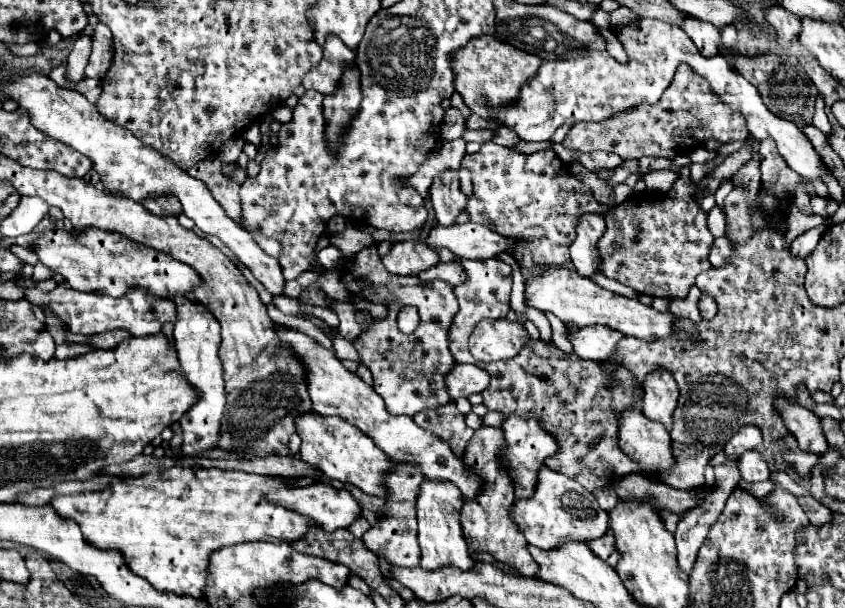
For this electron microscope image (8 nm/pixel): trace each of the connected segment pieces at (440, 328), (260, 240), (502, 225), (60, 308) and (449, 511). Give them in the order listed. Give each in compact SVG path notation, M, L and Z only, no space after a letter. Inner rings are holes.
M370 245L370 249L362 249L362 259L356 257L356 267L344 273L344 277L348 275L354 277L352 281L360 281L360 285L352 287L356 289L352 293L354 297L364 297L368 301L384 303L388 307L388 317L374 319L374 323L354 341L362 365L366 365L374 375L374 389L386 401L388 413L412 417L420 409L446 405L450 397L444 387L444 377L454 367L454 357L450 355L448 349L448 331L454 313L458 313L454 289L444 281L432 281L428 285L422 285L418 277L398 277L386 273L374 245ZM368 277L382 277L378 281L396 281L396 283L384 283L382 287L374 287L368 283L370 281ZM404 305L414 305L420 313L420 325L412 335L402 335L396 325L396 317Z
M252 233L252 237L254 237L254 241L256 241L266 253L270 253L272 257L278 257L278 255L280 255L280 245L278 245L278 241L268 239L268 237L262 237L262 235L258 235L258 233Z
M490 141L478 153L466 155L462 165L470 169L474 183L474 193L466 207L470 221L486 225L504 237L516 237L520 245L516 245L512 255L522 267L568 263L568 247L576 237L578 217L590 209L594 213L608 209L592 197L592 191L570 173L568 165L552 149L522 155Z
M62 281L50 293L40 293L40 305L48 305L68 325L72 333L82 333L82 335L124 329L134 337L146 337L160 333L166 321L172 323L176 321L176 305L170 299L154 297L146 293L146 289L130 289L126 297L112 299L112 297L102 297L100 293L78 293L76 289L70 289L66 281Z
M424 479L418 493L418 541L422 549L422 569L440 569L446 565L454 565L462 571L472 569L474 561L468 555L466 541L462 537L460 527L460 507L462 507L462 493L458 493L458 487L450 481L430 481Z

